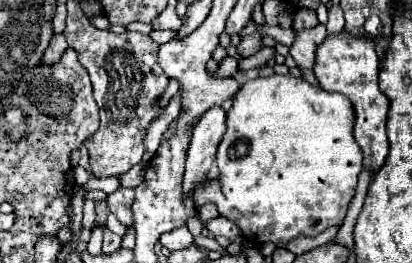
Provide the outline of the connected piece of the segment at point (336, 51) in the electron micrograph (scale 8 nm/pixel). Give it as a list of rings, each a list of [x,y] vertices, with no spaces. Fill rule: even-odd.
[[[350,32],[328,34],[326,40],[316,50],[314,74],[320,86],[328,92],[340,92],[350,98],[354,106],[354,138],[364,152],[364,168],[378,172],[388,156],[386,138],[386,118],[388,118],[388,98],[378,88],[378,68],[380,60],[374,42],[366,36],[354,36]]]

